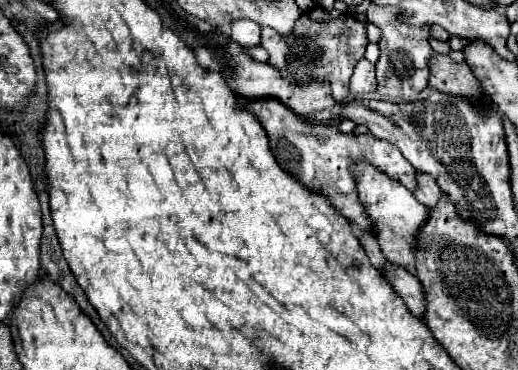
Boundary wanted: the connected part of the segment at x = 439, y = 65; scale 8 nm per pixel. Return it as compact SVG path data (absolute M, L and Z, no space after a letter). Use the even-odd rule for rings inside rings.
M432 53L428 69L430 69L428 85L442 93L470 95L470 97L482 95L480 83L466 63L456 63L448 55Z

